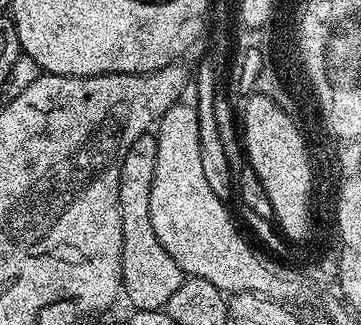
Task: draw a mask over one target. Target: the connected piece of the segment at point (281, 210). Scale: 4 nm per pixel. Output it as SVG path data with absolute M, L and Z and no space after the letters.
M269 95L253 98L250 108L242 111L240 127L244 132L244 155L256 169L258 180L274 210L273 222L290 239L304 240L307 232L306 197L312 190L310 183L310 155L306 152L304 131L294 131L289 120L277 109L277 102Z

